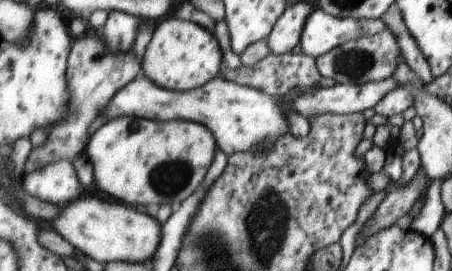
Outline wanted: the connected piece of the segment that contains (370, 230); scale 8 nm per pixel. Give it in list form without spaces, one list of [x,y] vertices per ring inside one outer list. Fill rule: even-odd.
[[[419,168],[405,187],[386,193],[373,215],[366,219],[359,228],[354,239],[355,247],[363,245],[373,233],[379,233],[381,229],[394,225],[400,217],[406,214],[419,199],[423,189],[426,189],[427,180],[423,169]]]

